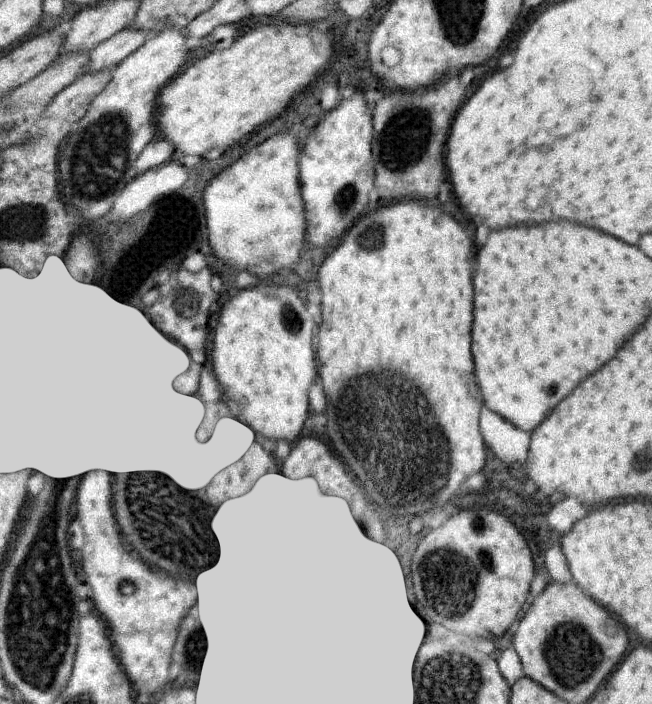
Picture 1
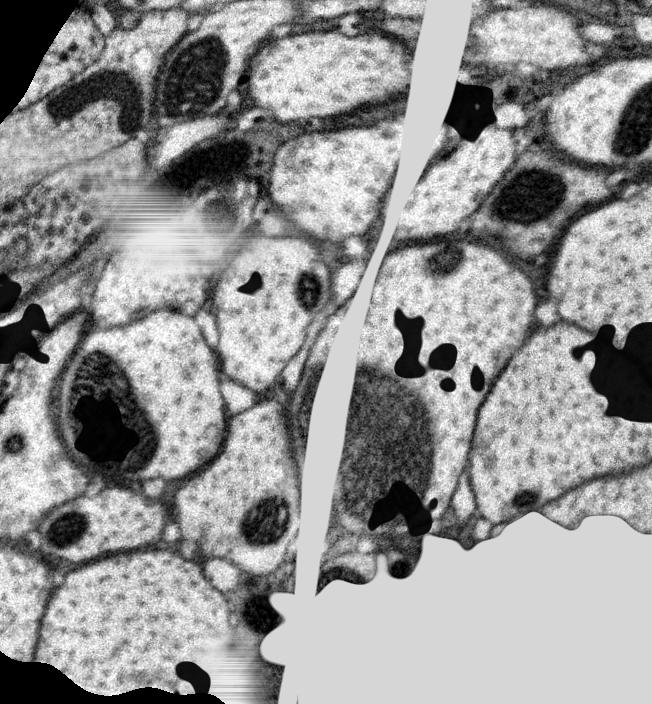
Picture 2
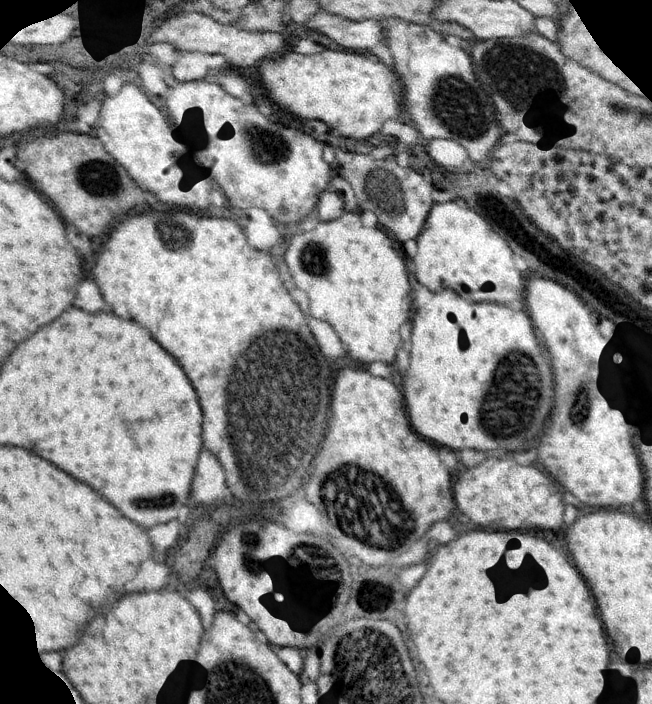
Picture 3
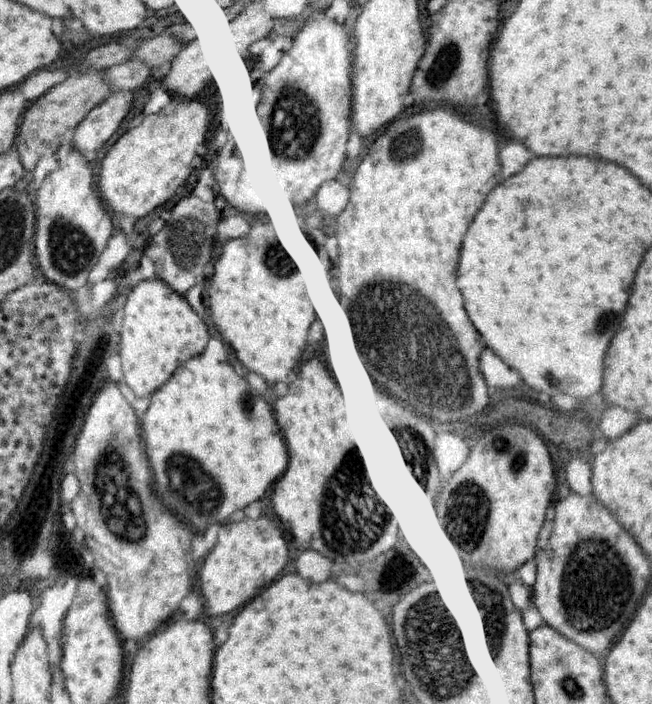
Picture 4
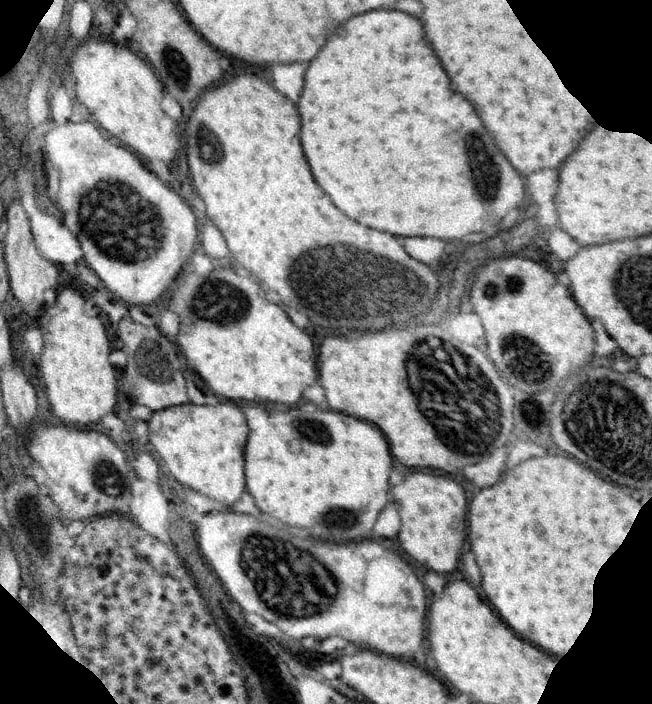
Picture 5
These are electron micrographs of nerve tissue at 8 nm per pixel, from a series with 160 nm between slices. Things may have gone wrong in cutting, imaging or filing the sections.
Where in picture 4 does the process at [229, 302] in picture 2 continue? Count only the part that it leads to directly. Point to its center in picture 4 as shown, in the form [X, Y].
[261, 299]

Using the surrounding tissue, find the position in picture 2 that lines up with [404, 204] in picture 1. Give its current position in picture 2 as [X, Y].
[472, 264]

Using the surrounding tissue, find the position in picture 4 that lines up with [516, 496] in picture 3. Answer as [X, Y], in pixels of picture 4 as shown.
[225, 584]

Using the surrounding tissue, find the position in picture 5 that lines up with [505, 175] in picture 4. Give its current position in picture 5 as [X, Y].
[304, 113]

